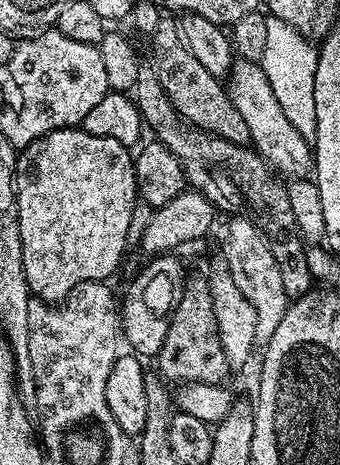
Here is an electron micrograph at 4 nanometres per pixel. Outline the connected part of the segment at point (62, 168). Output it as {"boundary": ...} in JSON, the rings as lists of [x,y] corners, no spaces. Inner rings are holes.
{"boundary":[[[83,129],[43,135],[23,148],[16,160],[16,208],[22,237],[22,265],[29,292],[55,305],[86,281],[107,280],[108,275],[115,273],[124,255],[124,246],[129,246],[130,221],[138,209],[133,152],[110,137],[91,135]]]}

